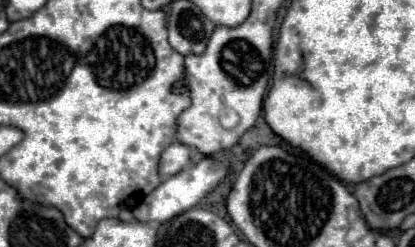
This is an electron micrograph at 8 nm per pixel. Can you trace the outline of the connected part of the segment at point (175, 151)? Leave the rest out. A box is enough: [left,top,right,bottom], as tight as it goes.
[160,142,190,178]

